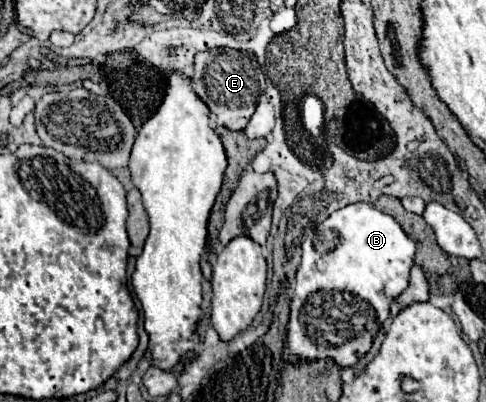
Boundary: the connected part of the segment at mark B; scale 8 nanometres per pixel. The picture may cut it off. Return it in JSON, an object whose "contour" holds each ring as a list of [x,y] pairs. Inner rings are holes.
{"contour":[[[352,203],[344,209],[334,211],[326,221],[322,221],[304,241],[302,241],[302,261],[294,279],[292,303],[290,303],[290,323],[288,323],[288,343],[282,353],[284,361],[316,361],[332,357],[340,367],[350,367],[356,357],[370,349],[374,333],[380,331],[382,321],[390,315],[390,303],[408,287],[410,267],[414,265],[416,245],[402,227],[386,213],[378,211],[370,203]],[[332,291],[348,291],[352,295],[332,295]]]}

